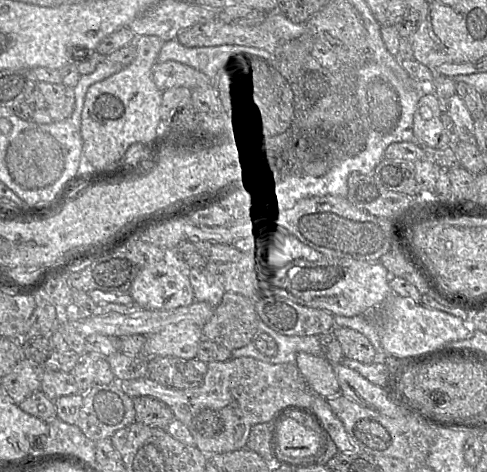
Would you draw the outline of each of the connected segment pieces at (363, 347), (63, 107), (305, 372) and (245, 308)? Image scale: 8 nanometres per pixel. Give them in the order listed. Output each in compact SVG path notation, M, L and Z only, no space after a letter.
M334 327L332 332L340 343L345 358L364 364L375 362L376 351L366 336L347 327Z
M38 81L38 89L45 98L46 109L53 121L70 117L75 108L74 87Z
M299 352L295 364L317 396L342 395L334 367L325 357Z
M225 292L212 317L202 326L203 338L228 350L242 348L257 335L258 319L251 299Z

